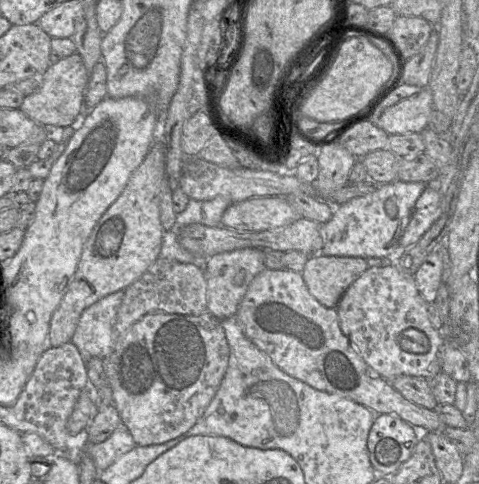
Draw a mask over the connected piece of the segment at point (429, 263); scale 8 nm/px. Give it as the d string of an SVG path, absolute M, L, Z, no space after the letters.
M432 251L414 274L417 289L423 299L432 304L442 283L442 260L437 251Z

